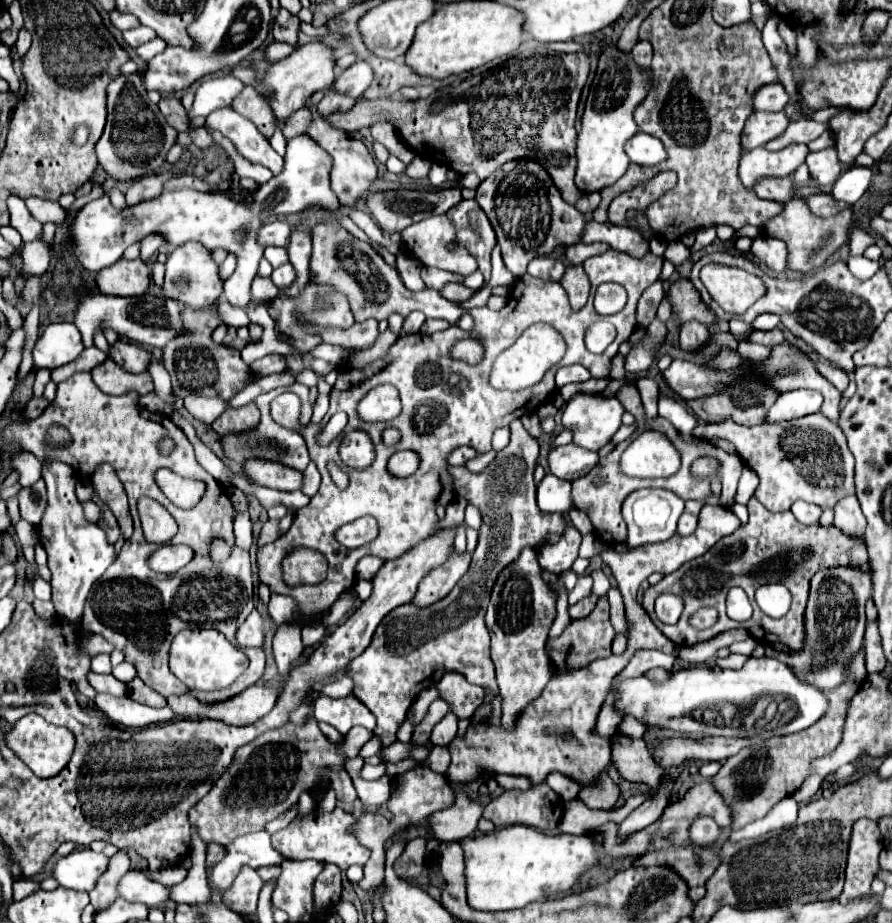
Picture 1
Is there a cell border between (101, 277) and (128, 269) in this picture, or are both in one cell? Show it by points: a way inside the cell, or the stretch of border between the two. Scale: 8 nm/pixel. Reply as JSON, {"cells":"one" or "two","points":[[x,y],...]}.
{"cells":"one","points":[[114,275]]}

